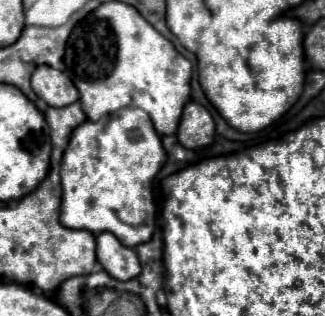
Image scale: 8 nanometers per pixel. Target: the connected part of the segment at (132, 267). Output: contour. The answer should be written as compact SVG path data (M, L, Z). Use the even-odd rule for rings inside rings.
M114 234L96 236L96 258L102 268L116 280L132 280L140 274L140 260L136 252L124 244Z

